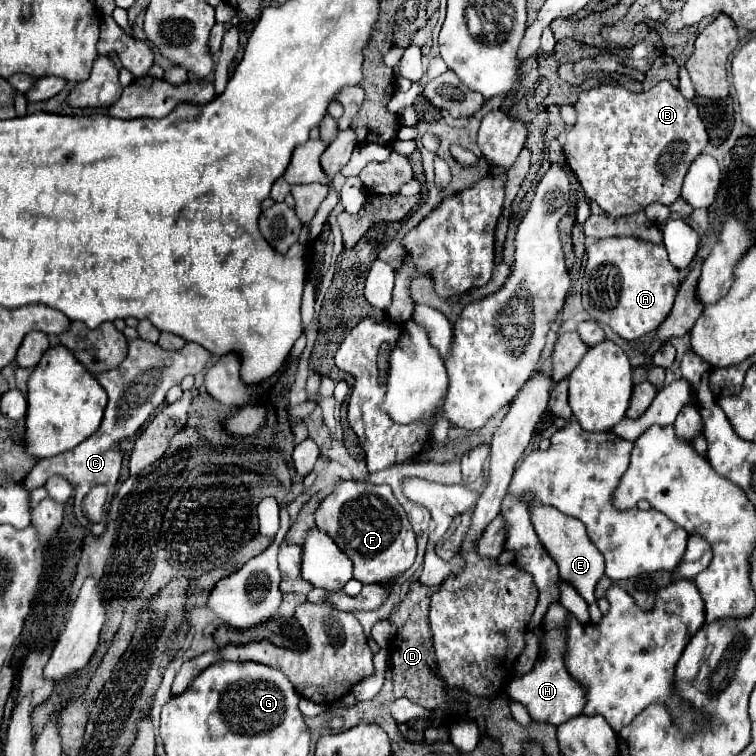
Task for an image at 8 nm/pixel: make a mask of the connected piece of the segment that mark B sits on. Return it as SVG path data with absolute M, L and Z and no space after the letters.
M659 82L647 92L631 92L623 86L601 86L587 90L573 104L577 122L567 134L563 152L589 200L595 200L611 216L627 216L645 210L649 204L673 204L683 186L691 162L703 152L709 136L697 106L669 82Z

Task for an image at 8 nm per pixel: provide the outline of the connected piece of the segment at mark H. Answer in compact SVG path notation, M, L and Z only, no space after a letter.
M549 604L545 618L543 618L543 652L535 660L535 666L531 672L527 672L521 678L511 680L509 684L509 698L519 700L529 716L537 722L549 722L549 724L563 724L569 718L575 718L583 714L585 702L587 702L587 690L583 684L573 680L569 670L565 668L565 656L567 656L567 638L563 634L563 628L567 628L569 612L559 604Z

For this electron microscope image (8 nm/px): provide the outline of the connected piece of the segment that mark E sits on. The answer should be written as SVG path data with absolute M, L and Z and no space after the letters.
M535 506L531 516L533 516L531 518L533 528L535 528L541 544L545 546L547 554L553 558L553 562L559 568L559 578L563 582L567 582L569 586L573 586L587 604L593 604L595 586L603 576L603 556L601 556L601 552L595 550L593 542L589 540L583 522L559 512L557 508L551 508L551 506Z

